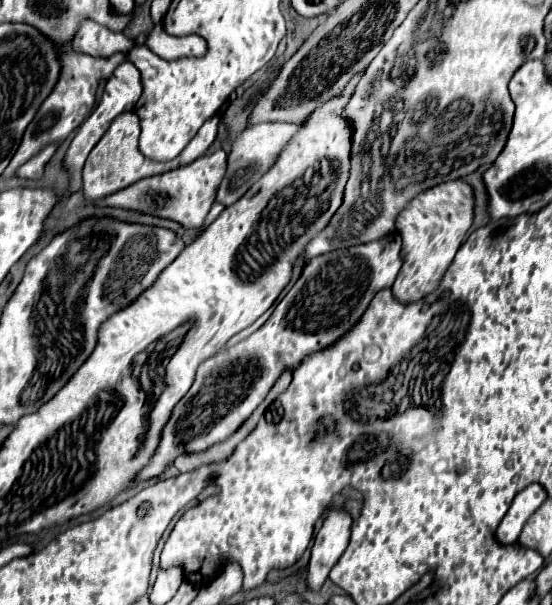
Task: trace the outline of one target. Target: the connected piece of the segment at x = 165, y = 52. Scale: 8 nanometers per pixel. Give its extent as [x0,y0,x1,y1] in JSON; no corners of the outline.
[147,26,207,60]

